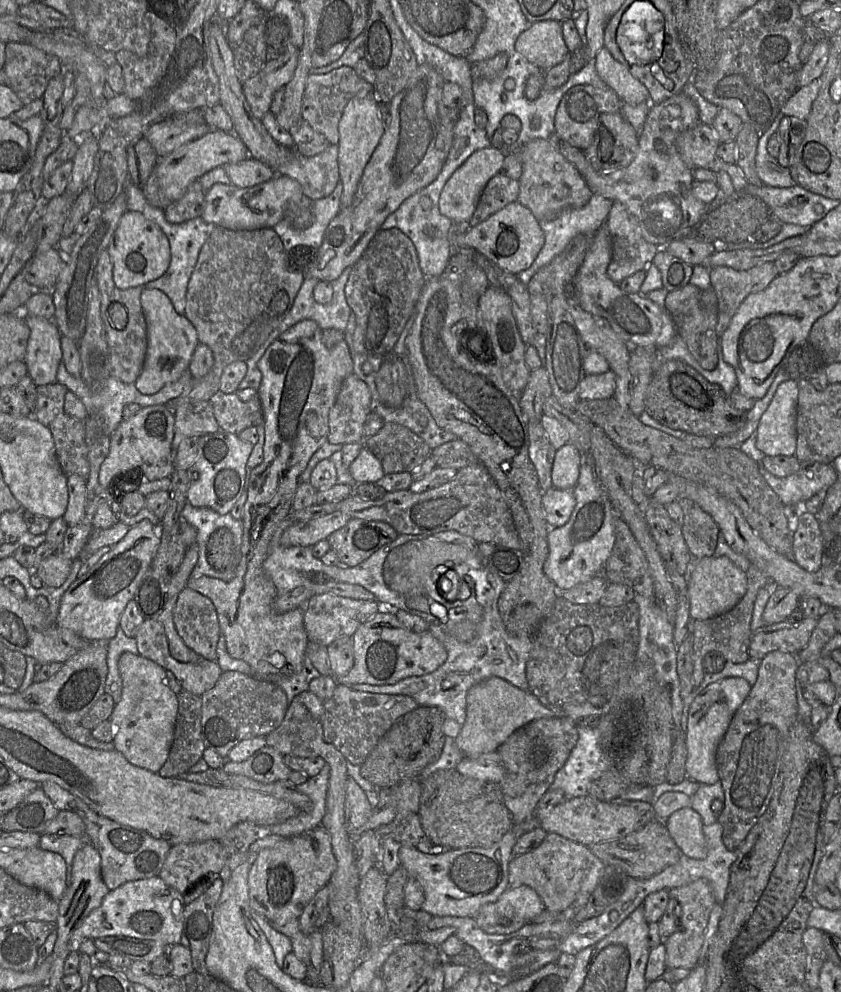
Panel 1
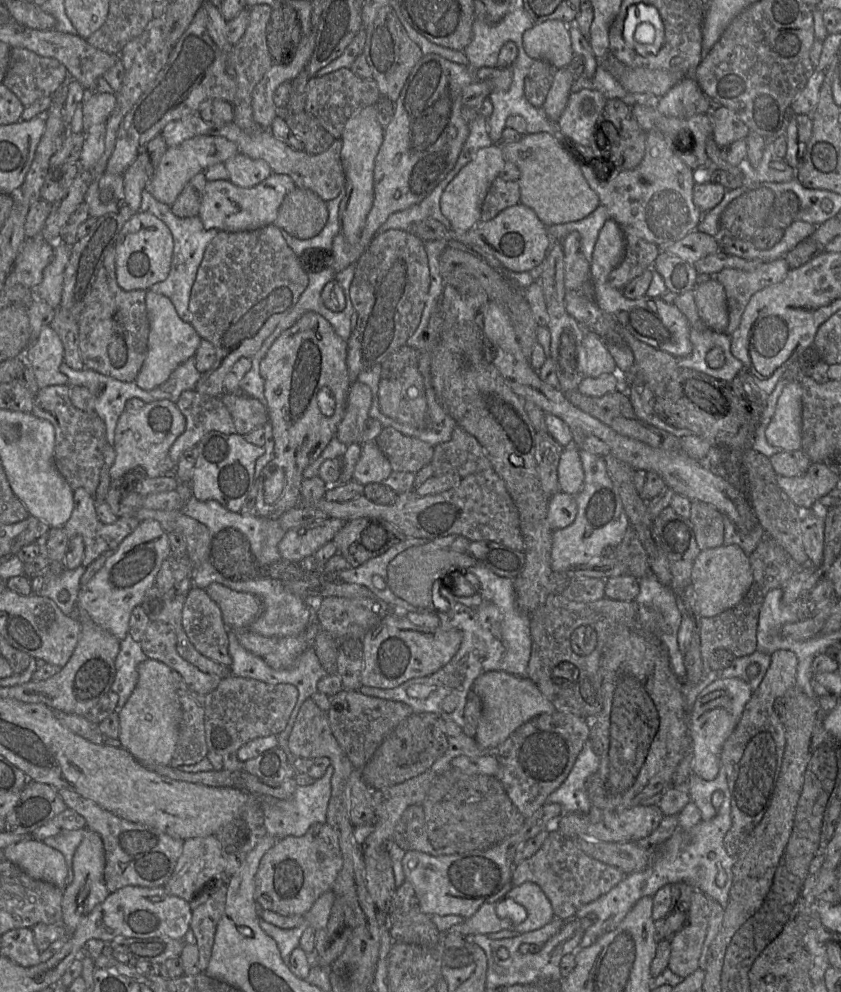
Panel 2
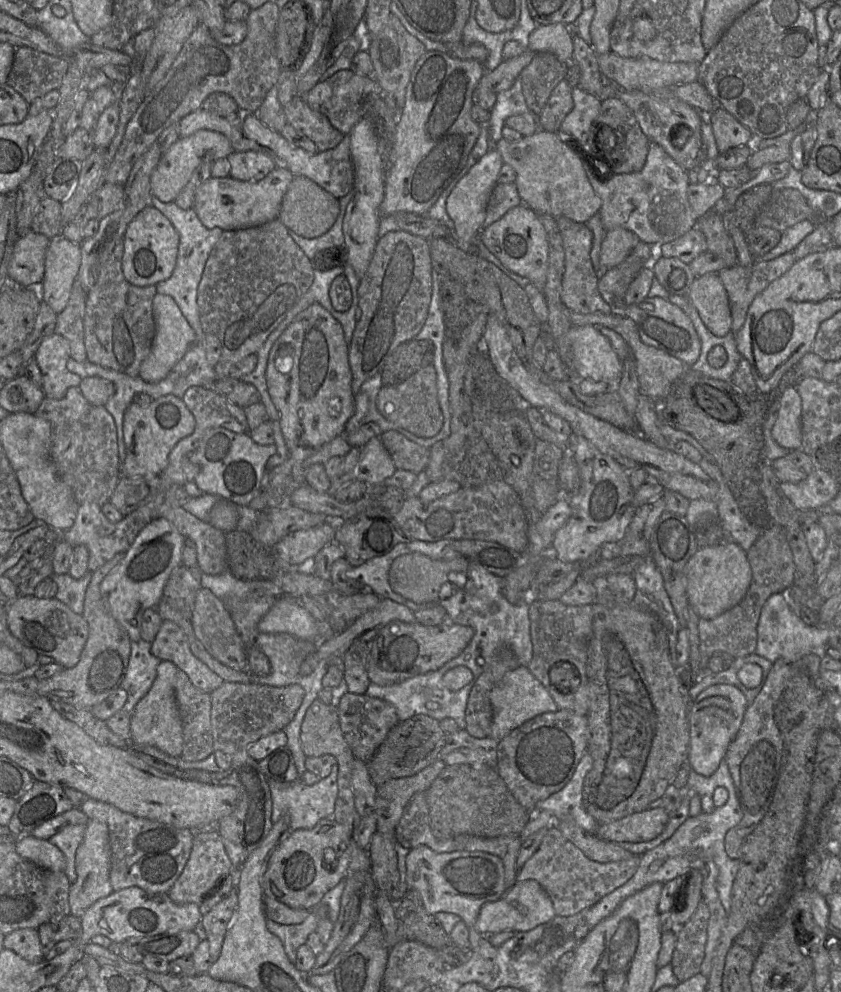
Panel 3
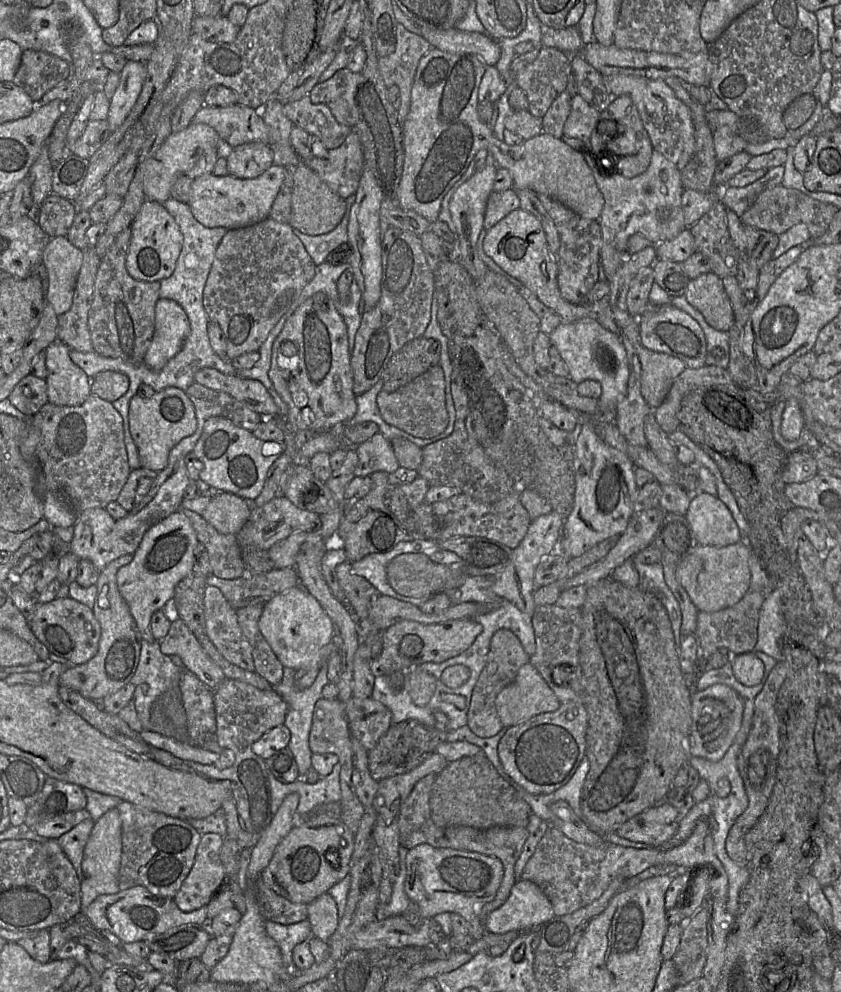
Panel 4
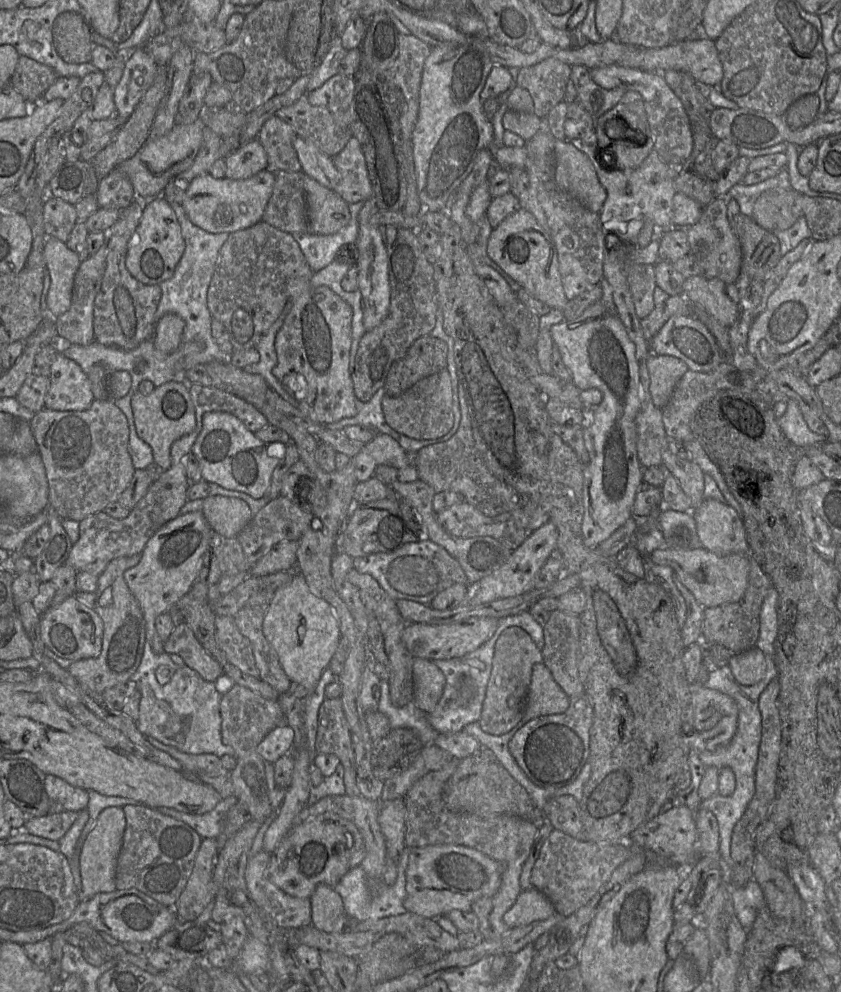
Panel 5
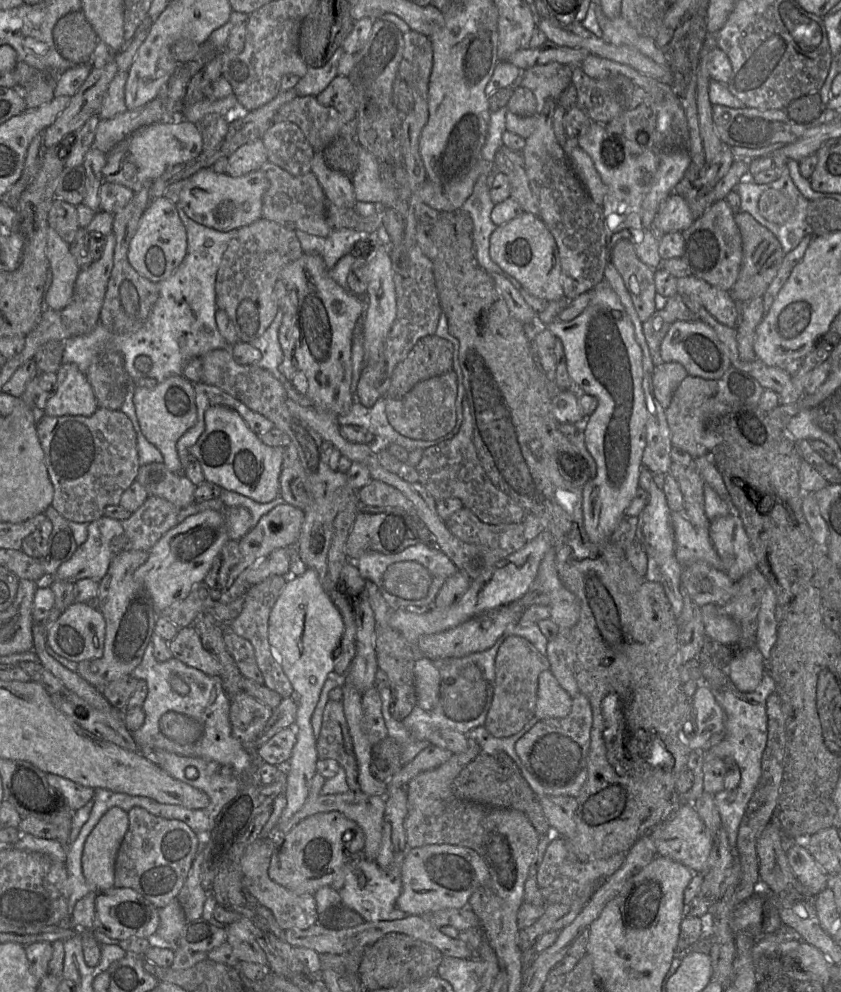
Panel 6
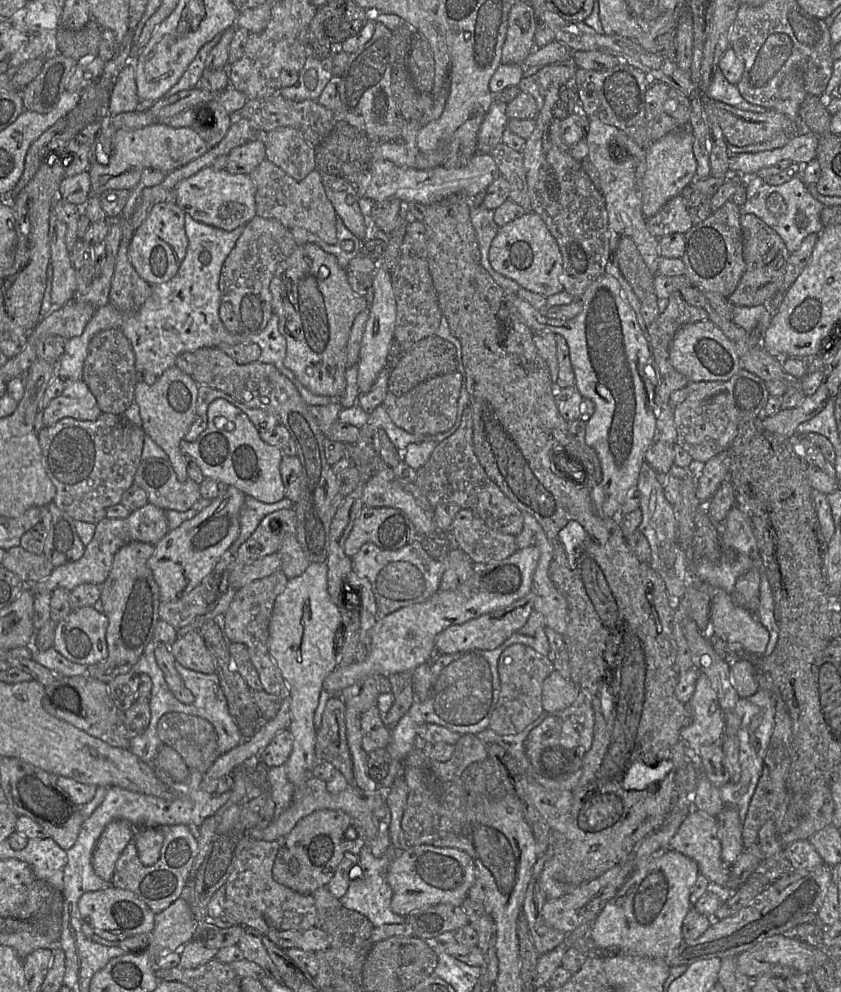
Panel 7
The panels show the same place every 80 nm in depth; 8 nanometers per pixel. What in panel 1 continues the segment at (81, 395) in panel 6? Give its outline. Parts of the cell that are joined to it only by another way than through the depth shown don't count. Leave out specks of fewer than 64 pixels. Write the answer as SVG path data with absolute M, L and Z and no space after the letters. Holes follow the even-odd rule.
M24 315L24 320L30 329L24 362L28 375L37 386L57 382L57 370L62 362L61 334L53 322L39 316Z

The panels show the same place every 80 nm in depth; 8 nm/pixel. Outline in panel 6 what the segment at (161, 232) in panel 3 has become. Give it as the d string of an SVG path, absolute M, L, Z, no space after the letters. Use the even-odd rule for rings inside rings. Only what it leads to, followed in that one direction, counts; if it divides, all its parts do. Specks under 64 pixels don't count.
M164 196L151 200L130 241L129 263L142 277L154 283L160 283L176 271L184 260L186 253L187 234L179 217L176 204L173 204Z

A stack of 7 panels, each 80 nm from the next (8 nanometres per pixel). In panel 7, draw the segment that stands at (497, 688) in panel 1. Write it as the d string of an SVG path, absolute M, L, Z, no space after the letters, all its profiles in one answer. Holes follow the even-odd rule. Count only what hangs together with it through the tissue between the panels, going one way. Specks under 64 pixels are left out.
M557 670L552 671L542 686L544 712L552 714L569 707L575 701L579 690L571 679L564 678Z

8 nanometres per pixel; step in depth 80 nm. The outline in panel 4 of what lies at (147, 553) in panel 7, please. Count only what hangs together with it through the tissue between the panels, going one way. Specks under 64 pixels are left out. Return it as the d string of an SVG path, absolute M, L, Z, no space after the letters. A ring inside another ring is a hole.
M124 555L113 560L100 572L93 607L94 616L101 628L97 654L85 663L69 666L59 678L59 685L75 690L94 702L101 702L104 697L129 683L138 666L142 639L116 581L118 570L132 560L133 555Z

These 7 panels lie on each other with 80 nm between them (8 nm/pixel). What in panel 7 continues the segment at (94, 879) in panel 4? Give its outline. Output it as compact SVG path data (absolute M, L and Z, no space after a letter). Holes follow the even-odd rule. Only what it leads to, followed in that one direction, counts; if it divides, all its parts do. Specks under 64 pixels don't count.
M117 819L103 830L92 856L92 866L96 875L106 882L112 882L117 860L136 831L128 821Z

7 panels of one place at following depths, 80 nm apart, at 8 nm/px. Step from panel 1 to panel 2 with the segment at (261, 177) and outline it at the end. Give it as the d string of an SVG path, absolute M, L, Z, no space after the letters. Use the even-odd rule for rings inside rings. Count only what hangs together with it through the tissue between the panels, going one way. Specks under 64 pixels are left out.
M242 153L225 161L225 167L229 173L229 180L243 188L254 187L273 173L265 160L253 159Z

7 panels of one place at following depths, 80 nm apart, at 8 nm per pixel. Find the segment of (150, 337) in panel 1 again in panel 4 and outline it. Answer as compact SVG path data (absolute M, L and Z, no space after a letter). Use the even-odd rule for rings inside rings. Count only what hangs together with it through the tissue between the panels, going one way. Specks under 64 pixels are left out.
M159 298L155 305L155 330L143 363L160 370L182 348L190 332L189 319L182 307L170 299Z

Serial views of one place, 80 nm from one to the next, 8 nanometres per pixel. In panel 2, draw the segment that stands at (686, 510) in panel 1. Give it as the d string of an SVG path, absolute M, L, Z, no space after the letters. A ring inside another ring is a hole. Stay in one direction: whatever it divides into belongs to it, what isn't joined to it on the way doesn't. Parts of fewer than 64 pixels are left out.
M692 501L688 520L700 551L723 545L724 515L715 507L701 501Z

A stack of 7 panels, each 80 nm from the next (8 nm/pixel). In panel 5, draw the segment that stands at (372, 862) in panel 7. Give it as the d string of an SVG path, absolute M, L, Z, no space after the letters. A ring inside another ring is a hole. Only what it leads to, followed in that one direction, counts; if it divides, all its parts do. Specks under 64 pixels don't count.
M407 846L397 862L397 877L392 885L384 883L383 879L373 879L358 865L350 869L334 886L334 890L341 896L344 915L359 921L367 919L381 919L383 917L401 915L407 912L403 905L406 897L406 869L409 852L412 848Z

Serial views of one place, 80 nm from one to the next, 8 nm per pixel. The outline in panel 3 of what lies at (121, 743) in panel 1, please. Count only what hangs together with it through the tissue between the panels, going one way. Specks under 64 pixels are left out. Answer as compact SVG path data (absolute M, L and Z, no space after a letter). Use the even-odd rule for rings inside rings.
M161 661L157 666L155 681L131 713L129 740L133 745L154 746L172 757L181 755L183 725L174 689L174 677L178 670L170 661Z

